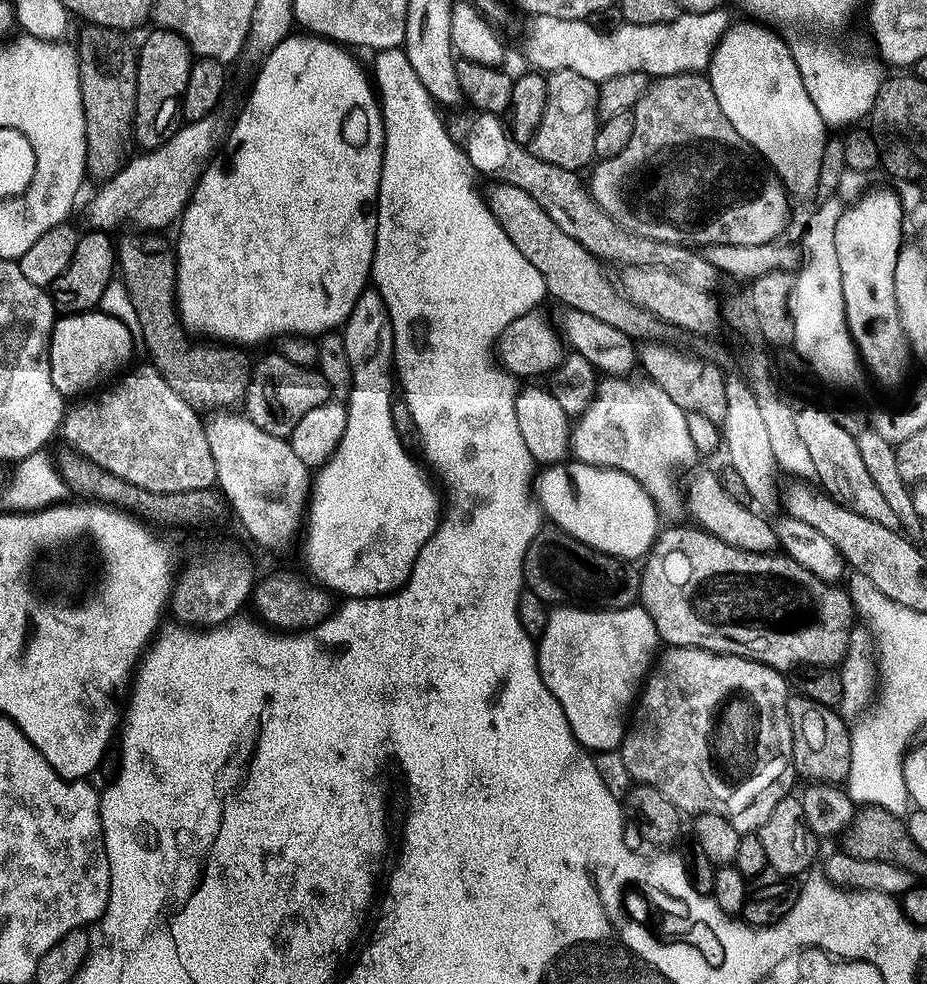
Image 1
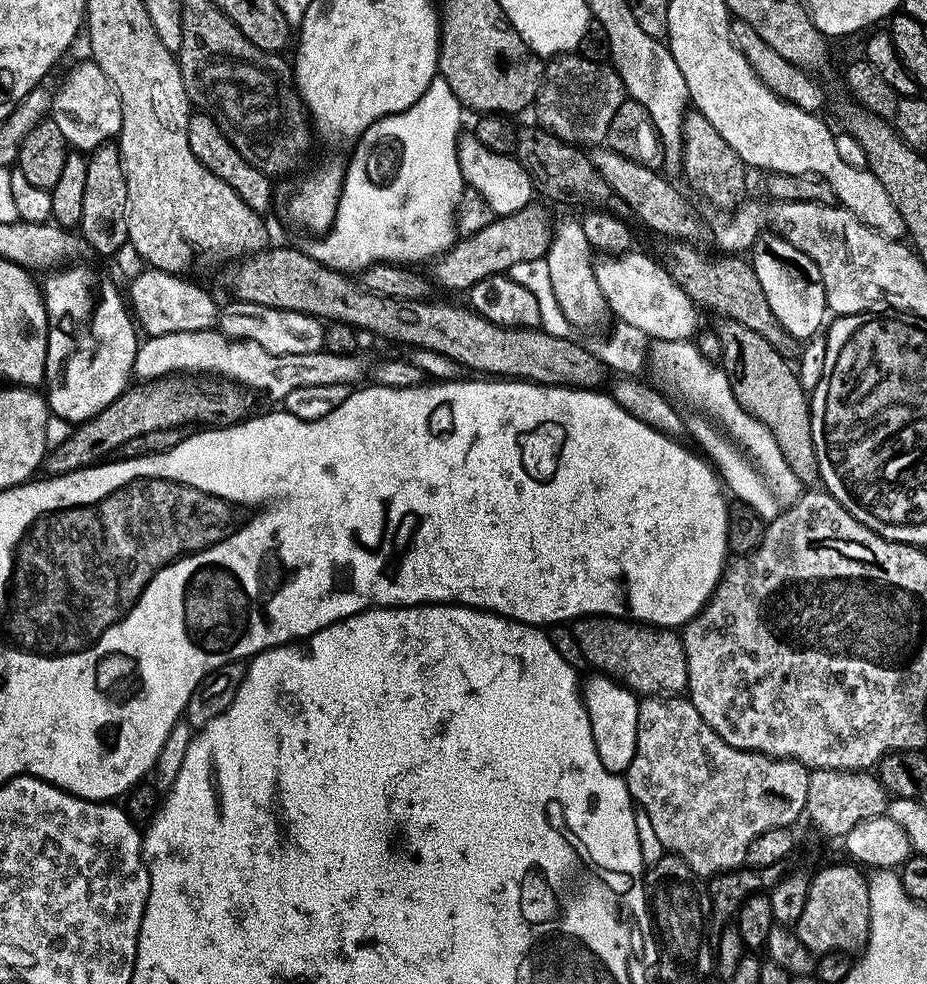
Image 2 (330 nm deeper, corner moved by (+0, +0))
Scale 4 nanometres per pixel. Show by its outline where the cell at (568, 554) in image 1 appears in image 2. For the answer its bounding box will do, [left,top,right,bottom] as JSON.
[570,616,687,697]

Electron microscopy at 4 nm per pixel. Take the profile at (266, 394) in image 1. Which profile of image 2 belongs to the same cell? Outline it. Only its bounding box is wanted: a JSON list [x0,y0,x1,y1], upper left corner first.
[47,378,249,476]

